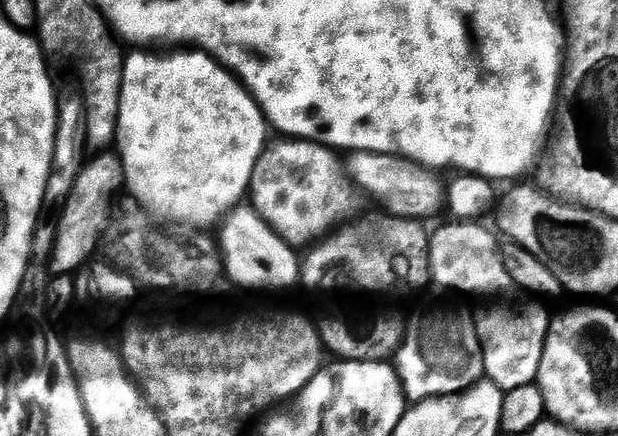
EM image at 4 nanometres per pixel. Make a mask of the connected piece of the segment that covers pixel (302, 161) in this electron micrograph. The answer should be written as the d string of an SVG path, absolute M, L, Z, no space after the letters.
M300 139L277 140L266 148L253 172L251 203L261 218L291 245L308 246L354 212L355 186L343 168L342 158L340 161L329 146Z

